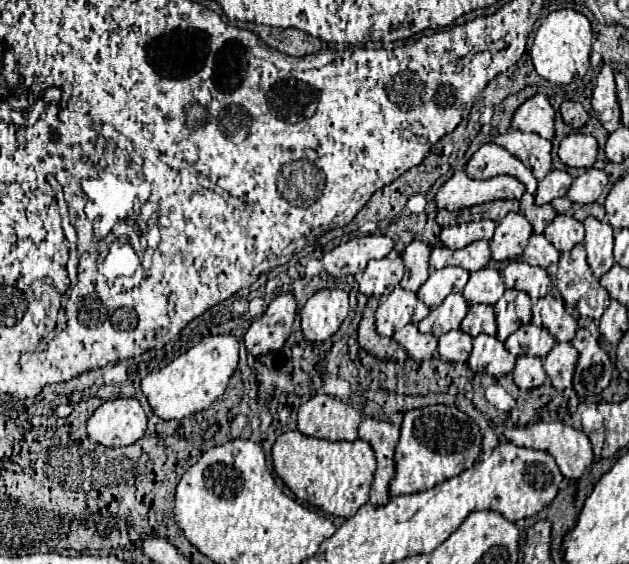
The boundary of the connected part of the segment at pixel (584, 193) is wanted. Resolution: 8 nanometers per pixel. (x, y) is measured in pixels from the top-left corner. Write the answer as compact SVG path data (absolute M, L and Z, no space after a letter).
M587 169L583 175L579 175L569 191L567 197L573 203L595 203L599 199L599 195L603 193L603 187L607 185L607 175L601 169Z

